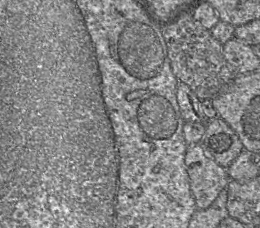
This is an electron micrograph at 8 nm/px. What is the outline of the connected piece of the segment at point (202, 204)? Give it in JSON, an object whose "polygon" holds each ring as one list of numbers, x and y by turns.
{"polygon":[[200,143,188,146,185,166,196,208,207,209,228,186,230,178,227,169,208,157]]}

